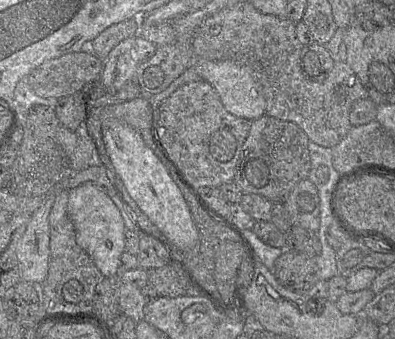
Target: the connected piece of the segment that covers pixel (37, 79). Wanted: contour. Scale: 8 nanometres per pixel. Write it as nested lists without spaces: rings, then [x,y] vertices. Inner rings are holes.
[[[89,49],[48,60],[31,71],[27,82],[40,97],[62,98],[85,90],[97,81],[104,60]]]

